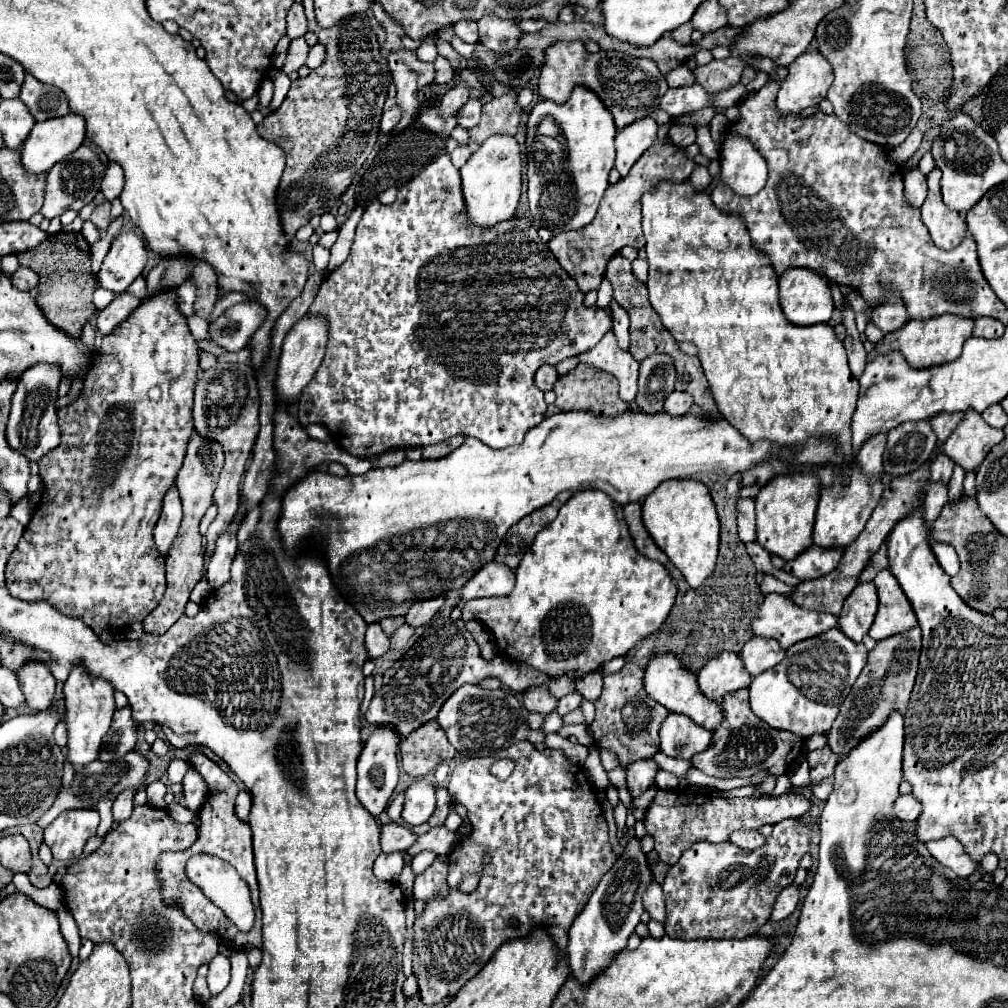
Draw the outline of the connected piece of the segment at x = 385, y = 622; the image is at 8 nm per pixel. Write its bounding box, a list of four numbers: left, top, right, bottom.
[379,617,405,637]

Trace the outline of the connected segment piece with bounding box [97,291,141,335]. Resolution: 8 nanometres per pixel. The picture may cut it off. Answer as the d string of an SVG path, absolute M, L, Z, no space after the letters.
M129 291L115 295L115 299L97 315L97 329L107 335L111 333L127 315L141 303L141 299L133 297Z

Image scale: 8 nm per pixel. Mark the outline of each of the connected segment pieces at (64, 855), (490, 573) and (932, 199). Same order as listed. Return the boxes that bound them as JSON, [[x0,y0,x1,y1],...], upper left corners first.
[[45,809,99,861],[461,563,515,599],[921,169,967,249]]

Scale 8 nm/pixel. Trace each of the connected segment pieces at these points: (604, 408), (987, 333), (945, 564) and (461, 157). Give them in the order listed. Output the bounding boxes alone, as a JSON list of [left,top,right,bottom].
[[553,363,629,417],[973,317,1005,339],[929,539,961,577],[451,147,471,169]]

